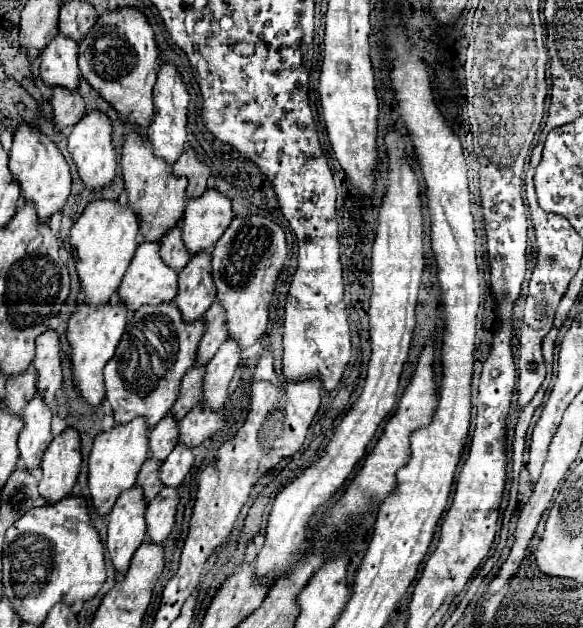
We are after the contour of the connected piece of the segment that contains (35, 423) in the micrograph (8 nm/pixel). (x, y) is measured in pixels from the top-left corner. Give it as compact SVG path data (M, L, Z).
M38 395L22 411L22 419L26 421L26 425L18 437L18 449L20 449L22 465L28 471L34 471L36 467L40 467L42 455L52 441L52 433L50 433L52 417L54 415L50 407Z

